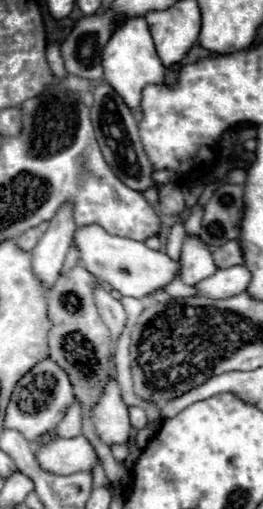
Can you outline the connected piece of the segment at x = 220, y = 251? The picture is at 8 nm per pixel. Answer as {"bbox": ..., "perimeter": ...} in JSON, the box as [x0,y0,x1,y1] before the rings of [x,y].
{"bbox":[212,240,244,268],"perimeter":[[[236,240],[226,242],[224,246],[218,246],[212,252],[212,258],[214,258],[216,268],[230,268],[230,266],[236,266],[236,264],[244,262],[244,256],[240,254],[240,246],[238,246]]]}

